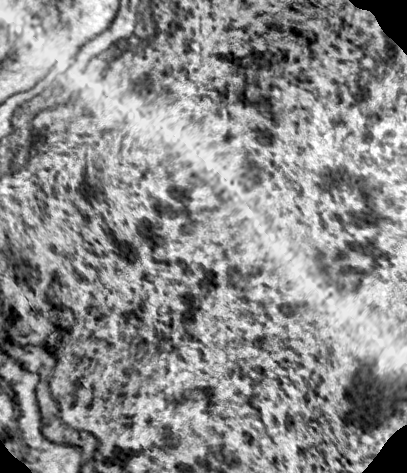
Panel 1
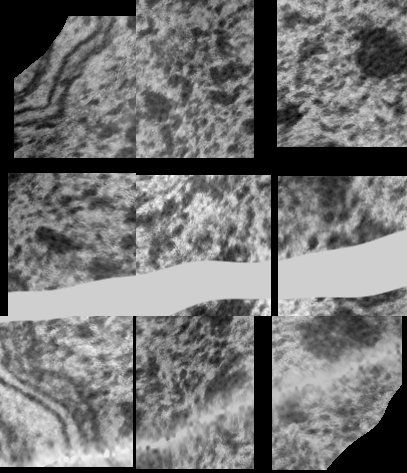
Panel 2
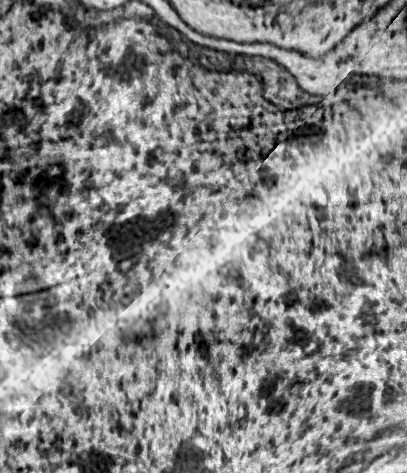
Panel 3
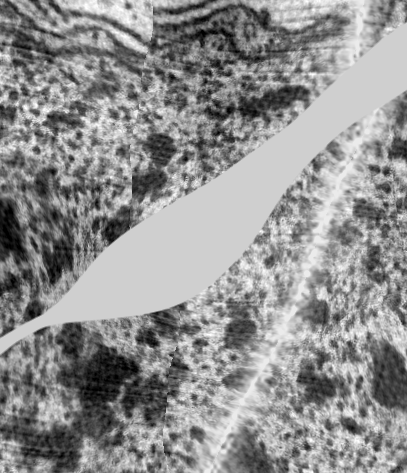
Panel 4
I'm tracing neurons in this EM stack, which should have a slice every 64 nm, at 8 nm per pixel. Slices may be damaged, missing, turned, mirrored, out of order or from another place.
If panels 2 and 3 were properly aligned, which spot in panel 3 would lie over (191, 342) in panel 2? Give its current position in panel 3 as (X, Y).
(129, 189)

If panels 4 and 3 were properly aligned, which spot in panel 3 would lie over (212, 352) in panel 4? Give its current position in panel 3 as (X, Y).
(197, 294)

